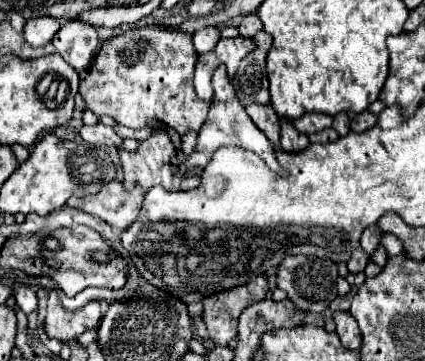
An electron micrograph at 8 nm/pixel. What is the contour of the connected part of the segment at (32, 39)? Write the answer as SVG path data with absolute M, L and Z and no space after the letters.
M31 18L25 24L23 36L31 46L45 46L51 42L51 38L61 28L61 22L57 18Z

